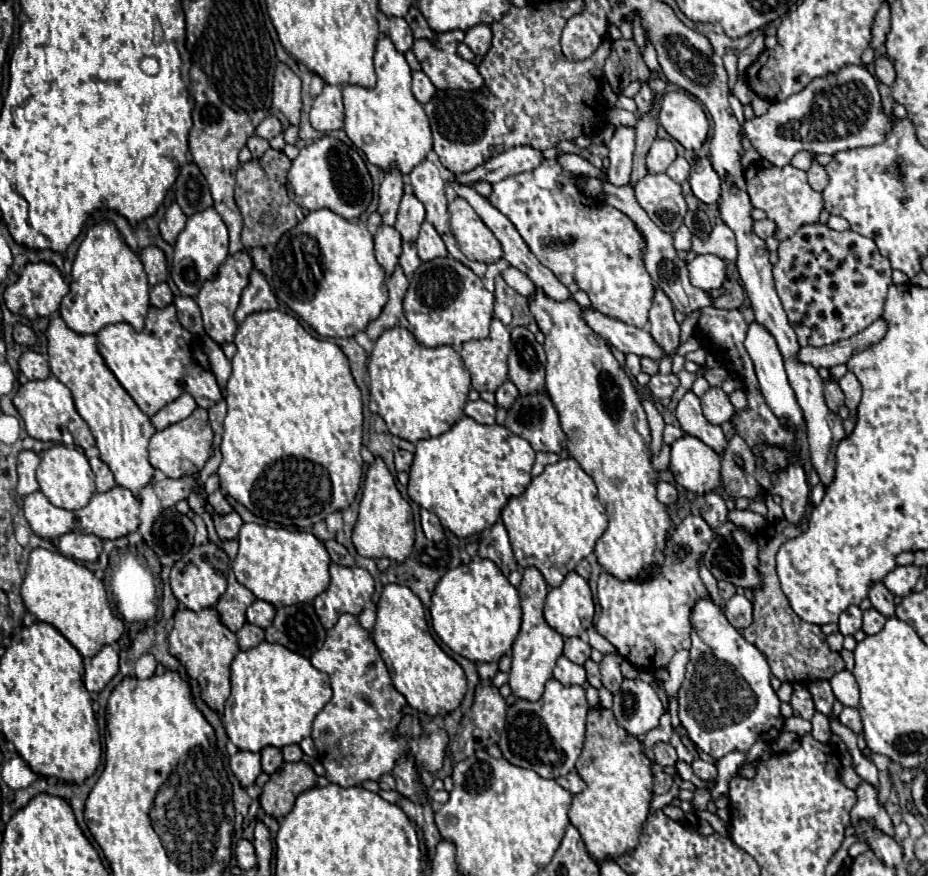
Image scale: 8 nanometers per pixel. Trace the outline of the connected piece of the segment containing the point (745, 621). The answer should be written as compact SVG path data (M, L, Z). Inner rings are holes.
M734 595L726 601L724 615L734 629L742 631L752 623L752 603L744 595Z

